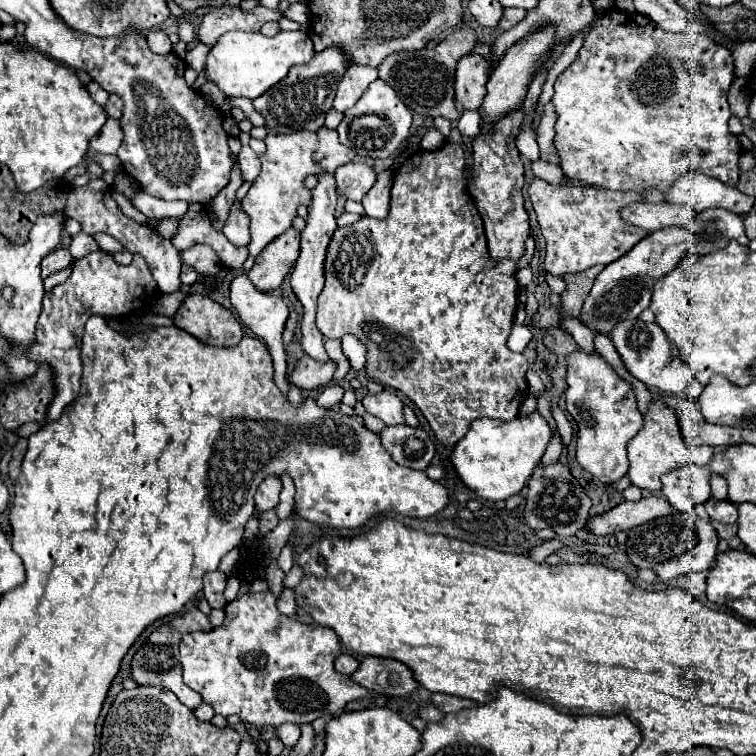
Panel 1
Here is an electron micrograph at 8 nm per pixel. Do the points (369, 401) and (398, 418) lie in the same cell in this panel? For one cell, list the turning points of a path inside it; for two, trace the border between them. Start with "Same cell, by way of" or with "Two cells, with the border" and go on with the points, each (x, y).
Same cell, by way of (384, 408), (395, 414)

